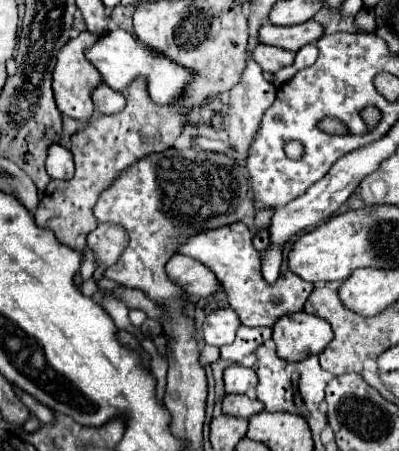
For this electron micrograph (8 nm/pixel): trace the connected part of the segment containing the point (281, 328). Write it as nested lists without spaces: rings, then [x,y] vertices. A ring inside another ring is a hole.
[[[305,311],[287,315],[273,327],[277,355],[287,361],[301,361],[311,355],[319,355],[331,339],[331,325],[325,319],[307,315]]]

